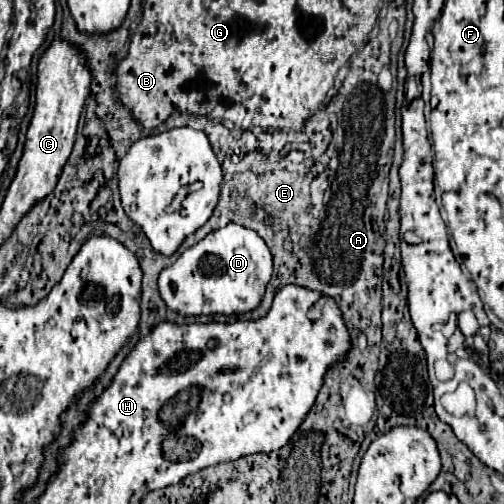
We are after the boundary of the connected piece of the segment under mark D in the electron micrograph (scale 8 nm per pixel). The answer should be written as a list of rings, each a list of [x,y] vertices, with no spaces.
[[[239,224],[209,232],[201,242],[187,248],[159,274],[159,292],[167,308],[181,316],[237,316],[255,310],[271,280],[273,256],[265,240]]]

